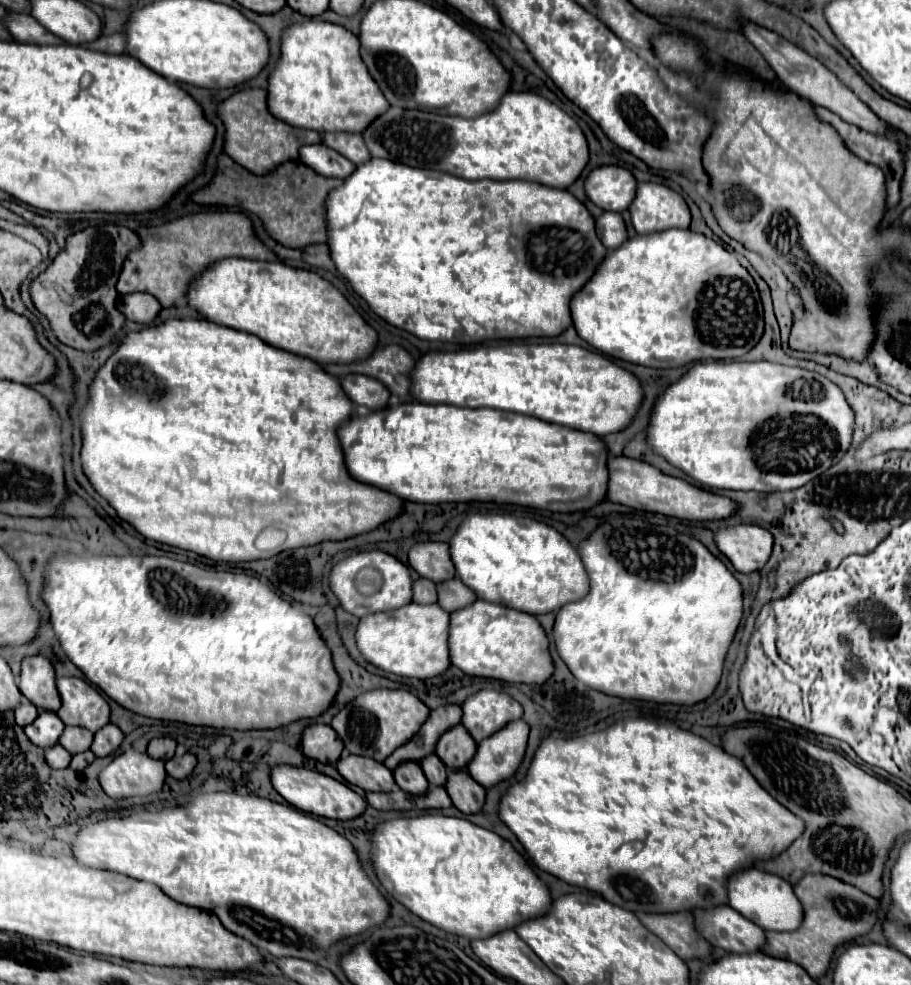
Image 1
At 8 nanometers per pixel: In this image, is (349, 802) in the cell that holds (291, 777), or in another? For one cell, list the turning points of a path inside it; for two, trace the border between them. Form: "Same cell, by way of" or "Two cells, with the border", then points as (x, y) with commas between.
Same cell, by way of (330, 785)

